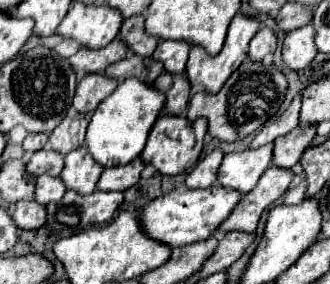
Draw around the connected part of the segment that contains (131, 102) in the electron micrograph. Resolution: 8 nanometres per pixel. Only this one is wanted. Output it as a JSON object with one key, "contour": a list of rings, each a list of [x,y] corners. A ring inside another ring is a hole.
{"contour":[[[136,78],[120,82],[118,88],[106,100],[100,102],[100,106],[94,110],[90,118],[86,130],[86,148],[92,154],[92,158],[102,168],[122,166],[138,158],[140,152],[144,150],[148,132],[156,122],[162,106],[164,106],[164,94],[160,94],[152,86],[144,86],[144,82]]]}

